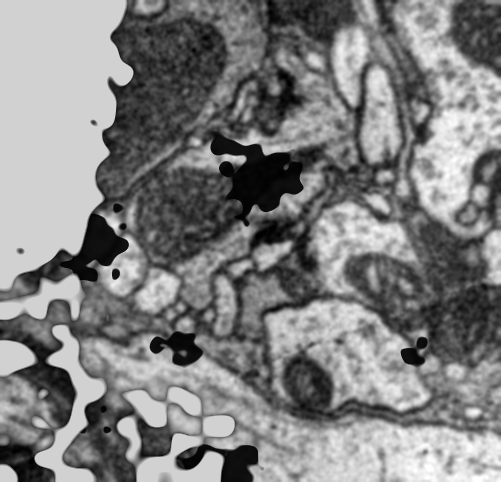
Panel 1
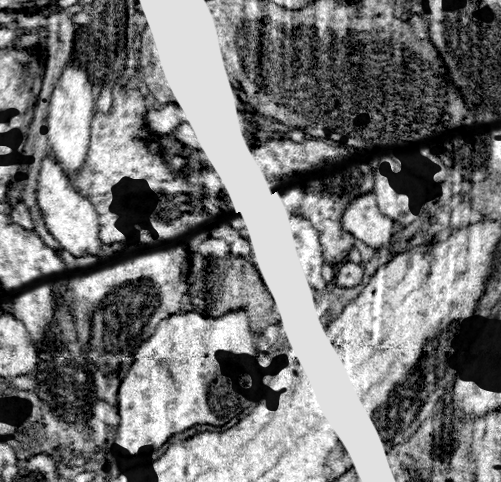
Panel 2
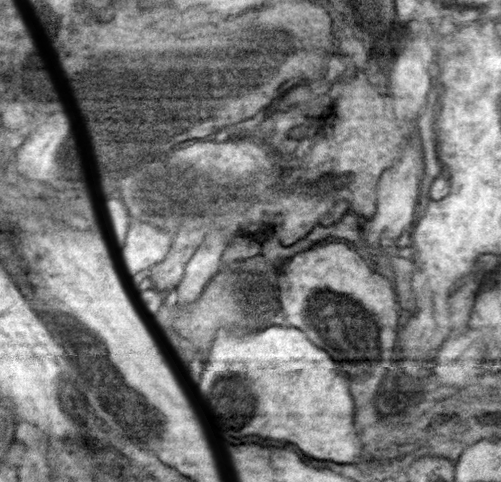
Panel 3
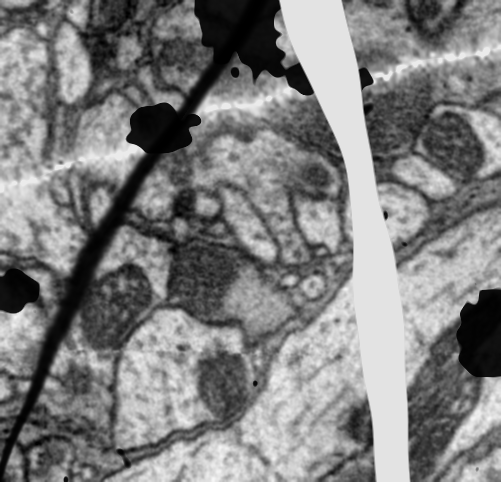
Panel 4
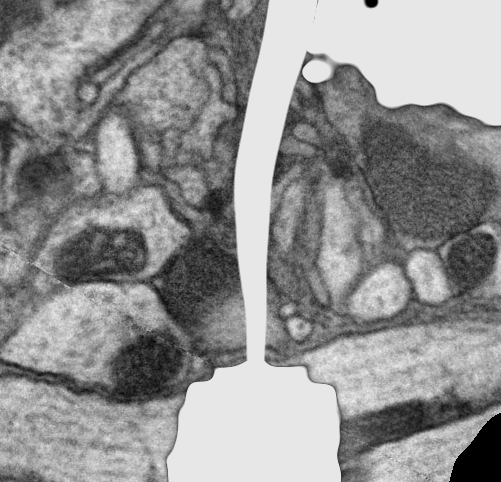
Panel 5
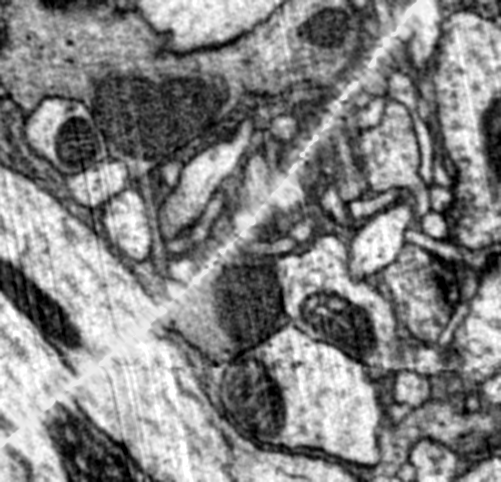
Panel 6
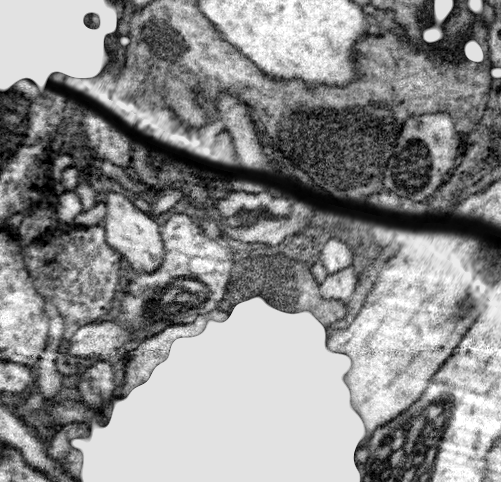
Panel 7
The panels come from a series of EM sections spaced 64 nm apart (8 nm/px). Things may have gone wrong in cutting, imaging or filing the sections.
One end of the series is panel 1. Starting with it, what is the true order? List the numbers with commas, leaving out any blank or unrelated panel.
1, 2, 3, 4, 5, 6, 7

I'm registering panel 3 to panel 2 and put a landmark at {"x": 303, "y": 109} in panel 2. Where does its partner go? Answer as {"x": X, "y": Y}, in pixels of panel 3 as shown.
{"x": 214, "y": 108}

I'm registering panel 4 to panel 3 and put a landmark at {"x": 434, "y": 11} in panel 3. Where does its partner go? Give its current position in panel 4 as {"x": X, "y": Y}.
{"x": 54, "y": 18}

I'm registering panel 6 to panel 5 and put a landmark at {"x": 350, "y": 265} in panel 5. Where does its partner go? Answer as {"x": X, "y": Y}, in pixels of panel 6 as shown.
{"x": 167, "y": 210}

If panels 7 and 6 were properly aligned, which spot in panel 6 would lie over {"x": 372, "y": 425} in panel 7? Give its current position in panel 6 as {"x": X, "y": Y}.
{"x": 133, "y": 440}

